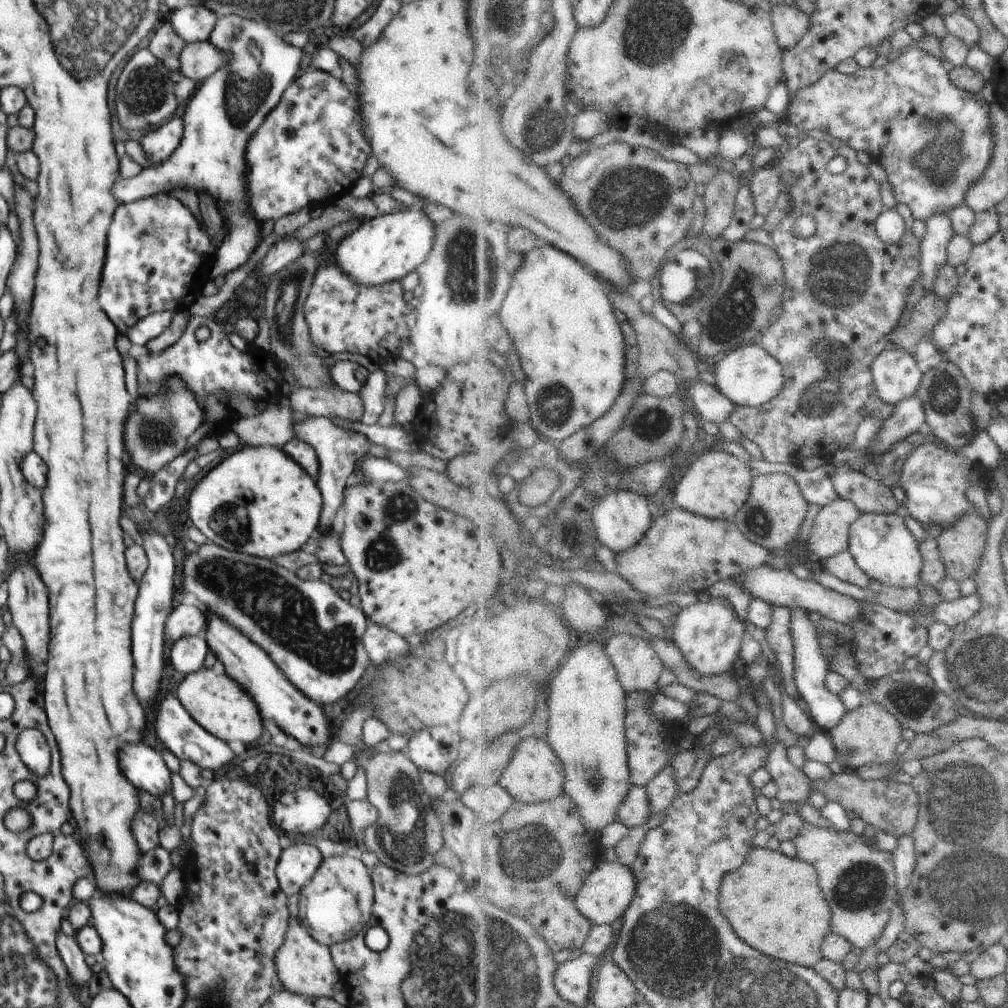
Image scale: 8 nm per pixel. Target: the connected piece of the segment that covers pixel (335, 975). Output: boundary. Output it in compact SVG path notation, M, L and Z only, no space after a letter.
M295 918L289 919L285 941L275 954L277 973L286 991L302 996L332 998L334 984L340 981L342 976L334 964L331 950L314 940L308 931Z

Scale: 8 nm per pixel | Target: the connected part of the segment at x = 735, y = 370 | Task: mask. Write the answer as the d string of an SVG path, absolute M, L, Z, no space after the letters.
M751 343L723 356L716 362L716 371L718 390L736 405L765 406L780 396L787 384L782 362L760 344Z

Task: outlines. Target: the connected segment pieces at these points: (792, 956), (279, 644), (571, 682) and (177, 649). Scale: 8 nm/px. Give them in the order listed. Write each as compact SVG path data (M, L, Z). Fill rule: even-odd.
M754 847L742 868L728 874L721 894L721 909L732 920L732 926L748 944L771 957L815 968L825 957L823 944L830 935L835 918L835 910L826 898L819 879L819 868L815 864L802 860L799 856L788 856L782 850Z
M216 544L200 546L198 552L188 553L184 561L184 590L194 594L210 613L218 613L230 624L236 624L252 642L260 644L280 670L300 692L321 704L336 704L344 698L366 672L371 658L365 649L363 636L368 618L361 607L342 599L329 581L302 580L296 573L277 565L273 560L254 558L240 552L228 552Z
M592 641L576 649L560 666L550 681L548 693L550 720L546 738L556 749L567 768L566 794L580 807L584 824L601 836L608 826L619 819L619 810L627 802L634 788L631 781L631 756L627 738L627 700L630 694L624 688L611 656L606 651L606 642Z
M201 634L183 636L170 650L171 665L180 674L189 675L203 667L204 658L208 656L209 650L208 643Z

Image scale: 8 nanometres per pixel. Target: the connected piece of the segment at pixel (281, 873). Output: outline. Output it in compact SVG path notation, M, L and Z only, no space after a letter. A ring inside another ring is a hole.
M312 843L285 845L275 868L281 890L288 897L298 894L312 880L323 860L322 853Z

